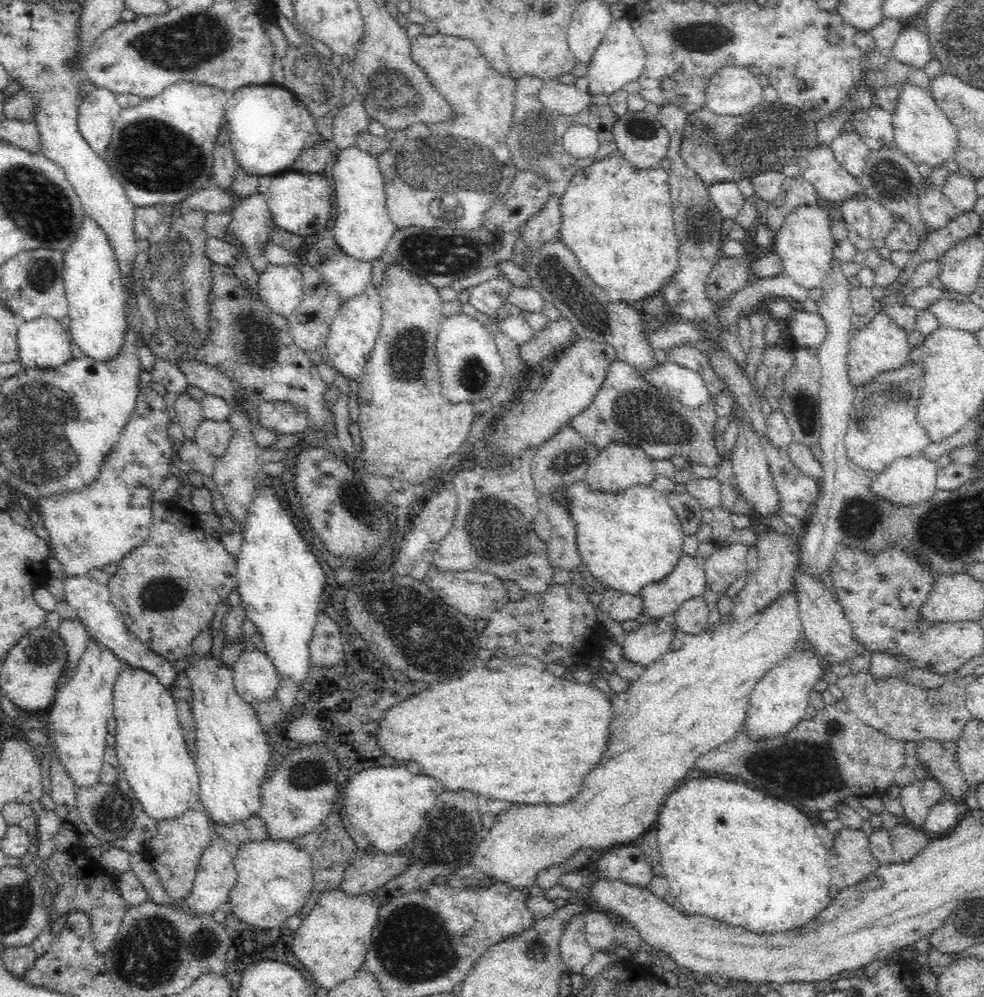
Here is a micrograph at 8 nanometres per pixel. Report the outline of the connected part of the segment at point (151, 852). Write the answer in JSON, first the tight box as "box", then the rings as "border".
{"box":[142,807,212,902],"border":[[[200,807],[186,810],[173,819],[162,819],[157,822],[156,834],[150,839],[146,851],[142,853],[156,872],[163,889],[173,902],[184,901],[192,892],[197,877],[202,851],[211,839],[212,828],[206,812]]]}

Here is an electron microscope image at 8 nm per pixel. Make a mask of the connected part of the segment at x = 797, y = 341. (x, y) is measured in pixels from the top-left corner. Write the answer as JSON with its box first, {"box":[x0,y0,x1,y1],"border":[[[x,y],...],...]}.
{"box":[787,310,828,350],"border":[[[801,310],[792,313],[787,325],[790,336],[796,347],[806,347],[815,350],[824,342],[828,327],[820,313]]]}

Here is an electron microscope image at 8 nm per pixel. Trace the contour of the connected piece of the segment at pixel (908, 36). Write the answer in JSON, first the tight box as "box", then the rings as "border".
{"box":[888,27,934,69],"border":[[[913,27],[904,28],[888,54],[903,64],[919,69],[934,59],[929,39],[920,29]]]}

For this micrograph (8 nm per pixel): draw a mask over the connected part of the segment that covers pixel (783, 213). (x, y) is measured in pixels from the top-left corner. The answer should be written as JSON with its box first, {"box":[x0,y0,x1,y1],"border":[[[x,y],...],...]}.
{"box":[764,174,820,233],"border":[[[802,174],[798,175],[797,177],[785,177],[784,182],[781,186],[781,191],[777,194],[777,197],[774,198],[773,201],[769,202],[769,207],[766,209],[765,215],[764,215],[764,221],[765,223],[771,228],[771,230],[774,233],[777,233],[781,226],[783,225],[783,222],[785,221],[785,218],[795,209],[801,206],[808,206],[808,205],[818,205],[819,206],[819,198],[820,196],[815,191],[815,188],[802,176]]]}

